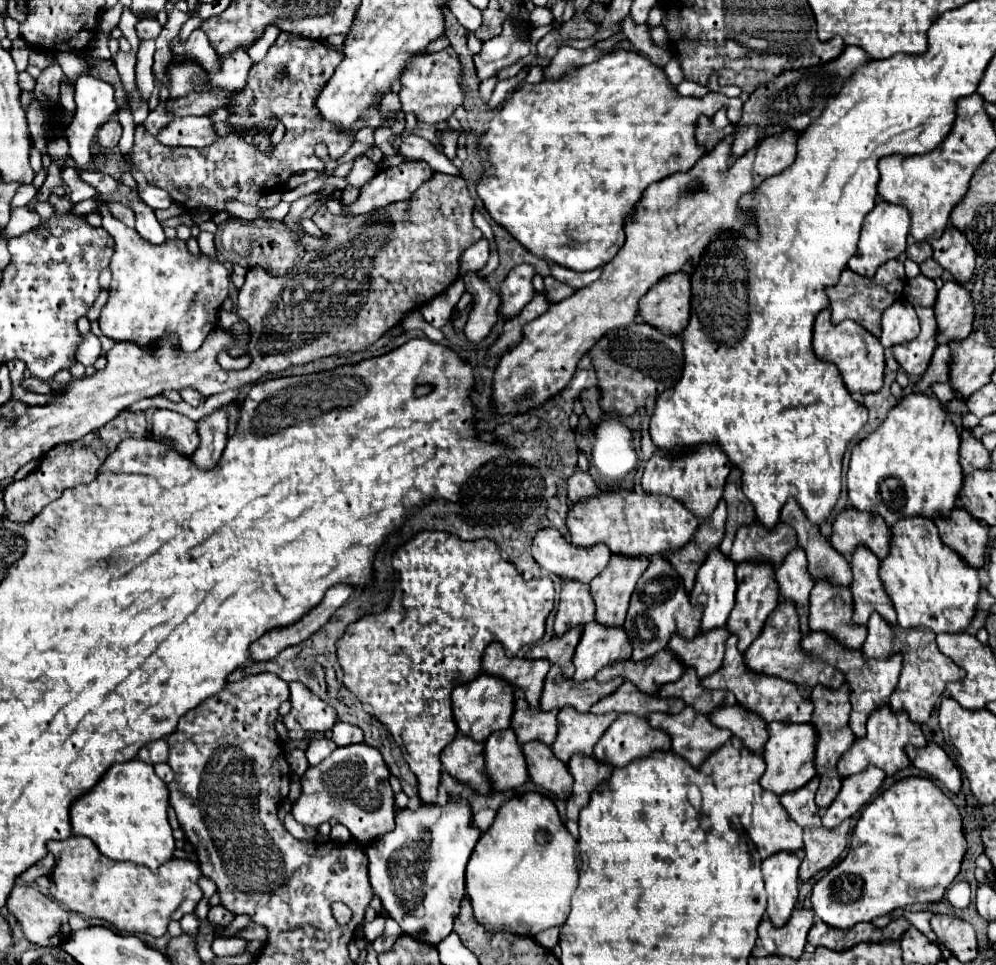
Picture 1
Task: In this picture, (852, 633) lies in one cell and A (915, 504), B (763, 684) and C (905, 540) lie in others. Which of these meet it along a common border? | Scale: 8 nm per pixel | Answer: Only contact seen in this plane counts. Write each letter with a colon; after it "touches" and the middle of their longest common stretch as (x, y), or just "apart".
A: apart
B: apart
C: apart

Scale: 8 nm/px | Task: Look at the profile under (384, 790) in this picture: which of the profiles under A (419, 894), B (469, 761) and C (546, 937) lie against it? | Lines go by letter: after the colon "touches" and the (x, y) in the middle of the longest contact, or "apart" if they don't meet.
A: touches (389, 830)
B: apart
C: apart

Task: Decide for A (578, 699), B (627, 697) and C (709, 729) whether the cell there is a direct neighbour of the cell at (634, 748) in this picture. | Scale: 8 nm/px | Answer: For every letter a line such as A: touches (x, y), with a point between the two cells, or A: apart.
A: apart
B: touches (633, 713)
C: touches (662, 730)

